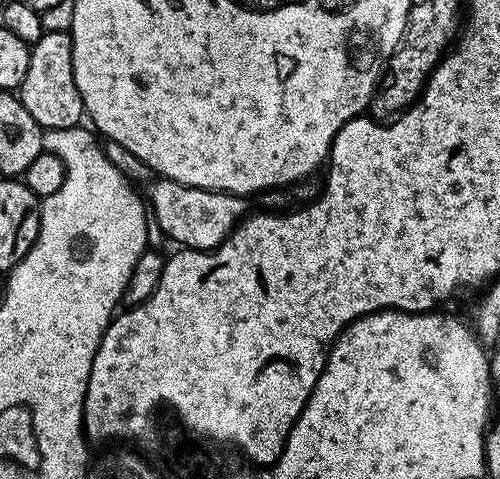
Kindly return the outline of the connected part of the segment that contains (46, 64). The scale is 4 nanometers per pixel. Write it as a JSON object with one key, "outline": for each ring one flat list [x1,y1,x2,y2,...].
{"outline":[[46,31,31,44,27,61,27,77,19,89,21,104,35,117,42,129,54,131,78,126,85,115,79,85,75,85,73,68,73,36,69,31]]}

